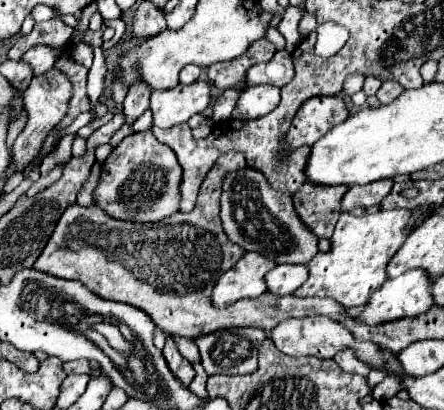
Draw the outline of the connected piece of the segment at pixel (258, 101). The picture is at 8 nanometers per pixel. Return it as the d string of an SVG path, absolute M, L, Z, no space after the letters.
M260 84L260 86L250 86L242 92L232 118L238 120L252 120L252 118L260 118L268 112L272 112L280 102L280 88L276 86L268 86L268 84Z

